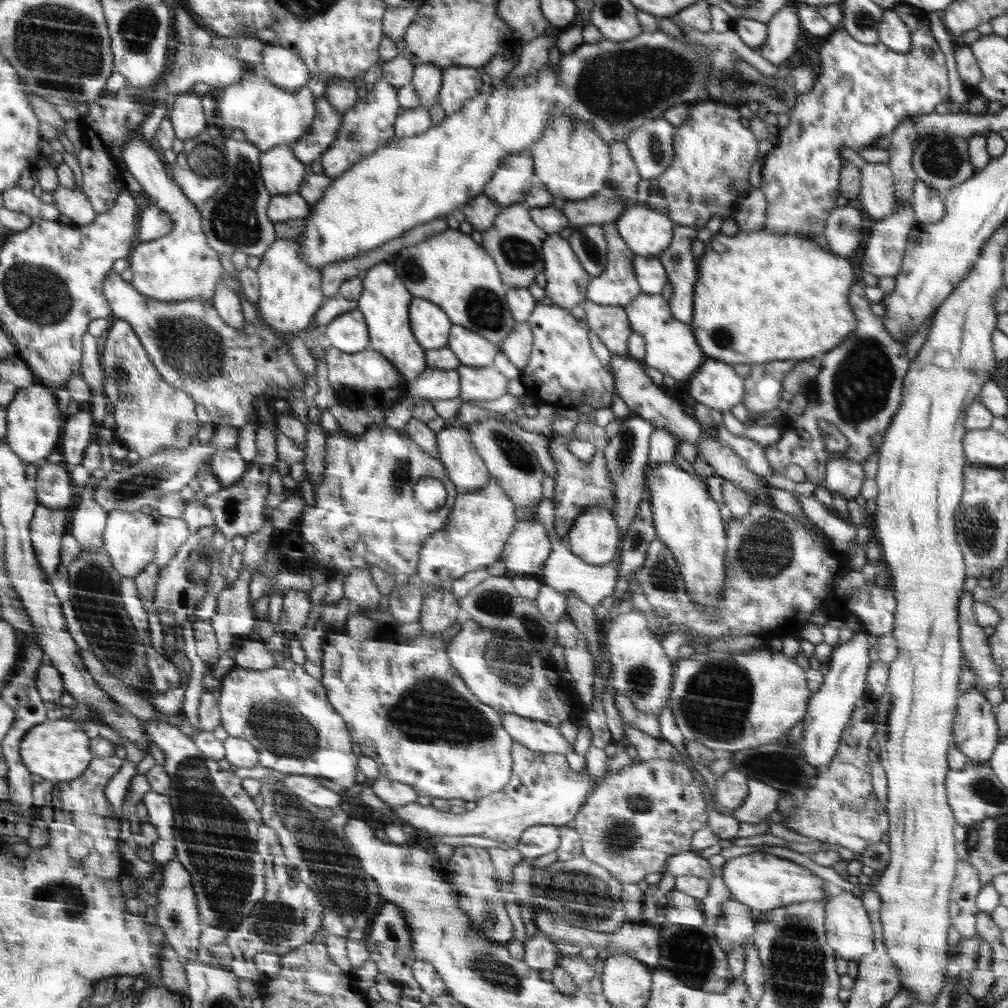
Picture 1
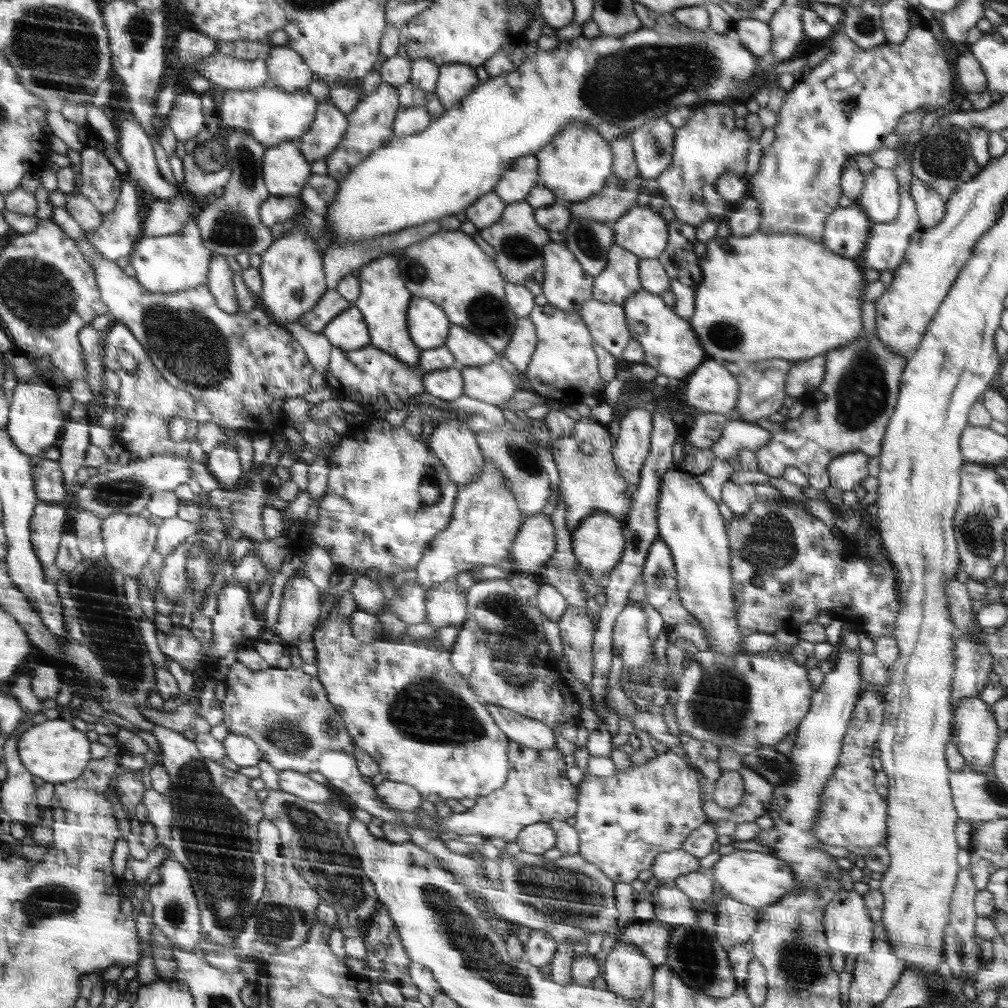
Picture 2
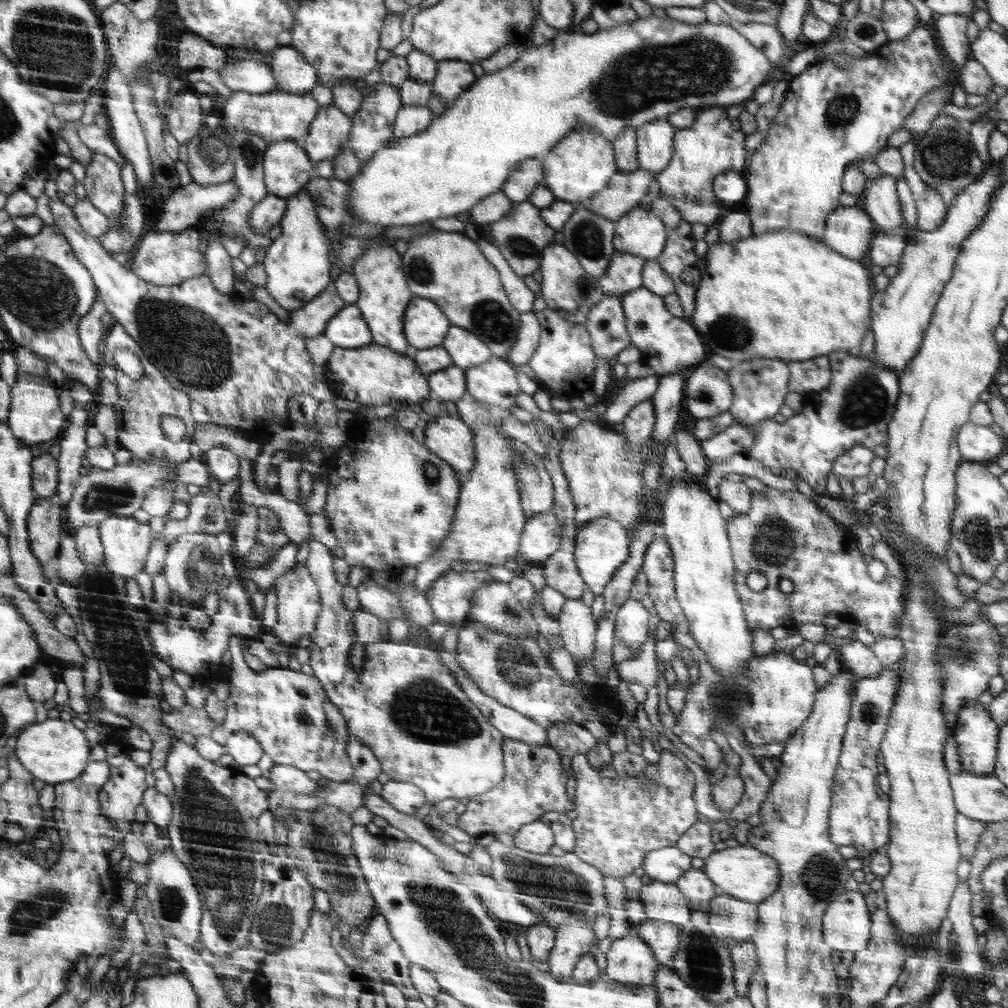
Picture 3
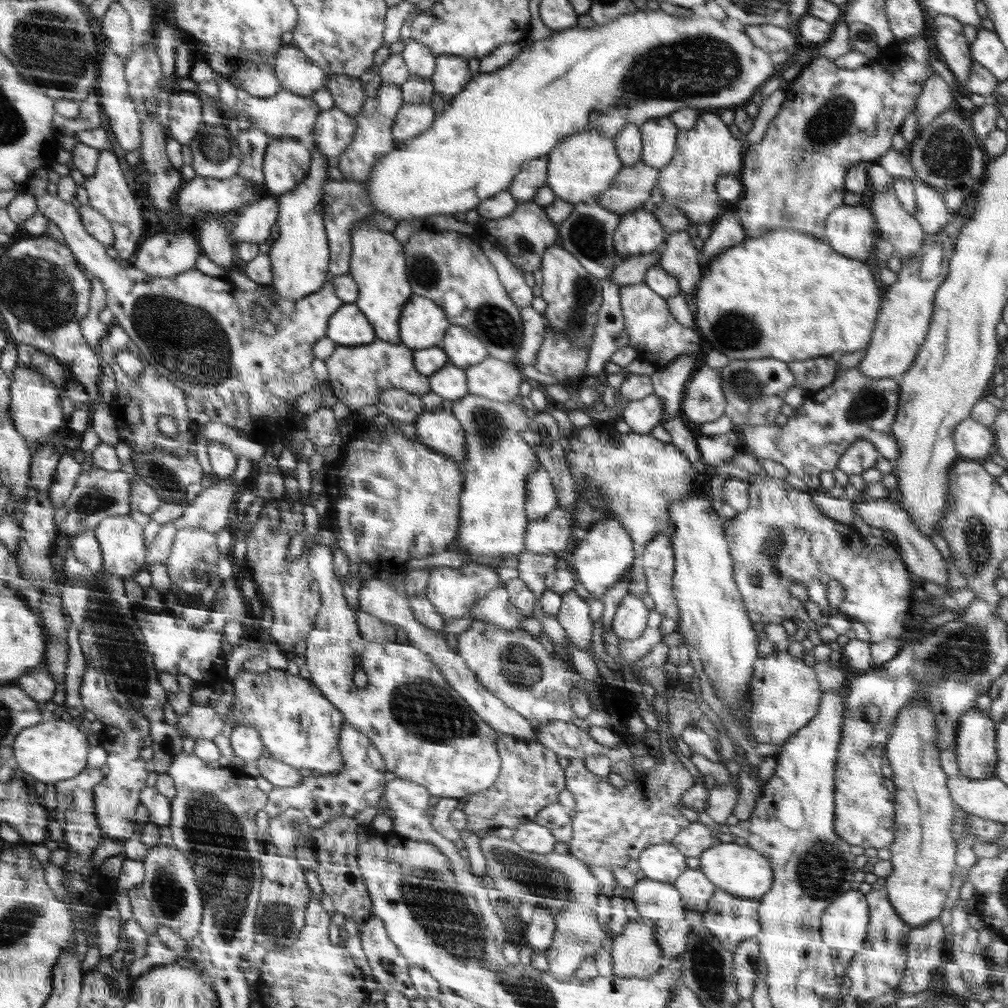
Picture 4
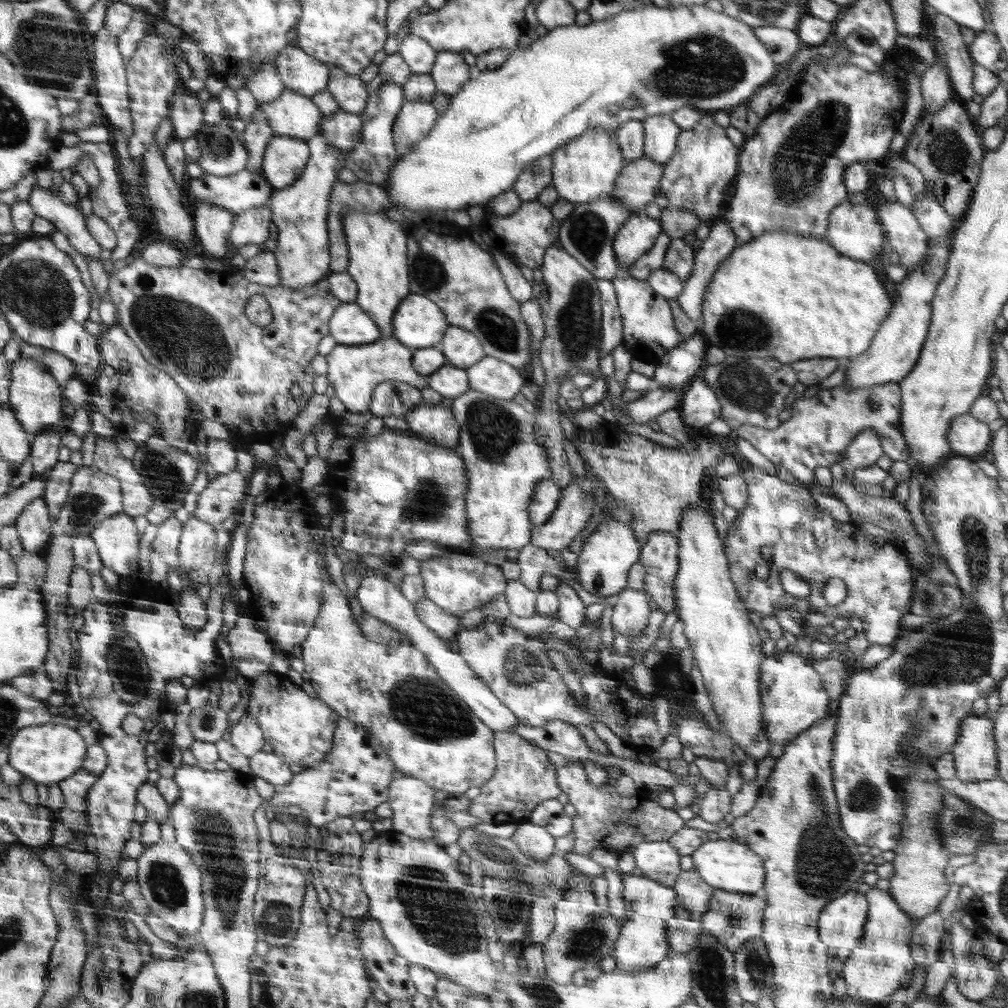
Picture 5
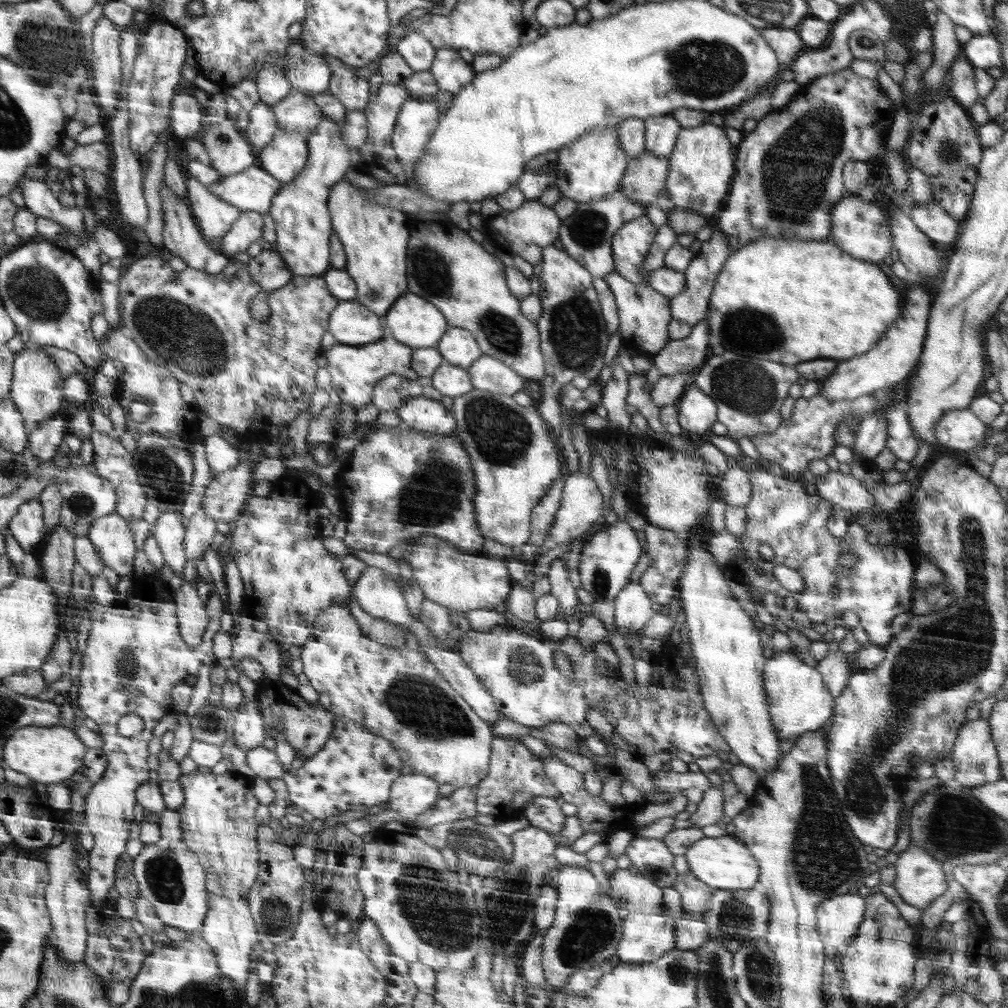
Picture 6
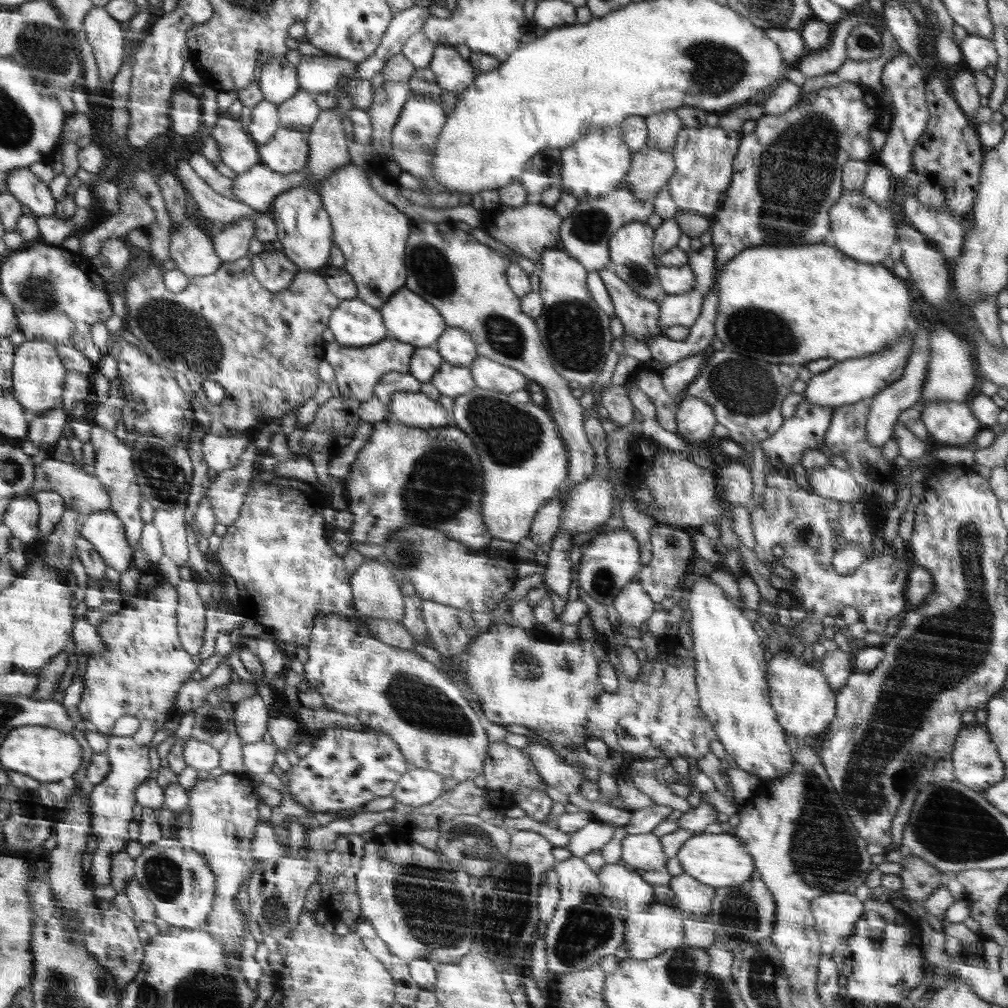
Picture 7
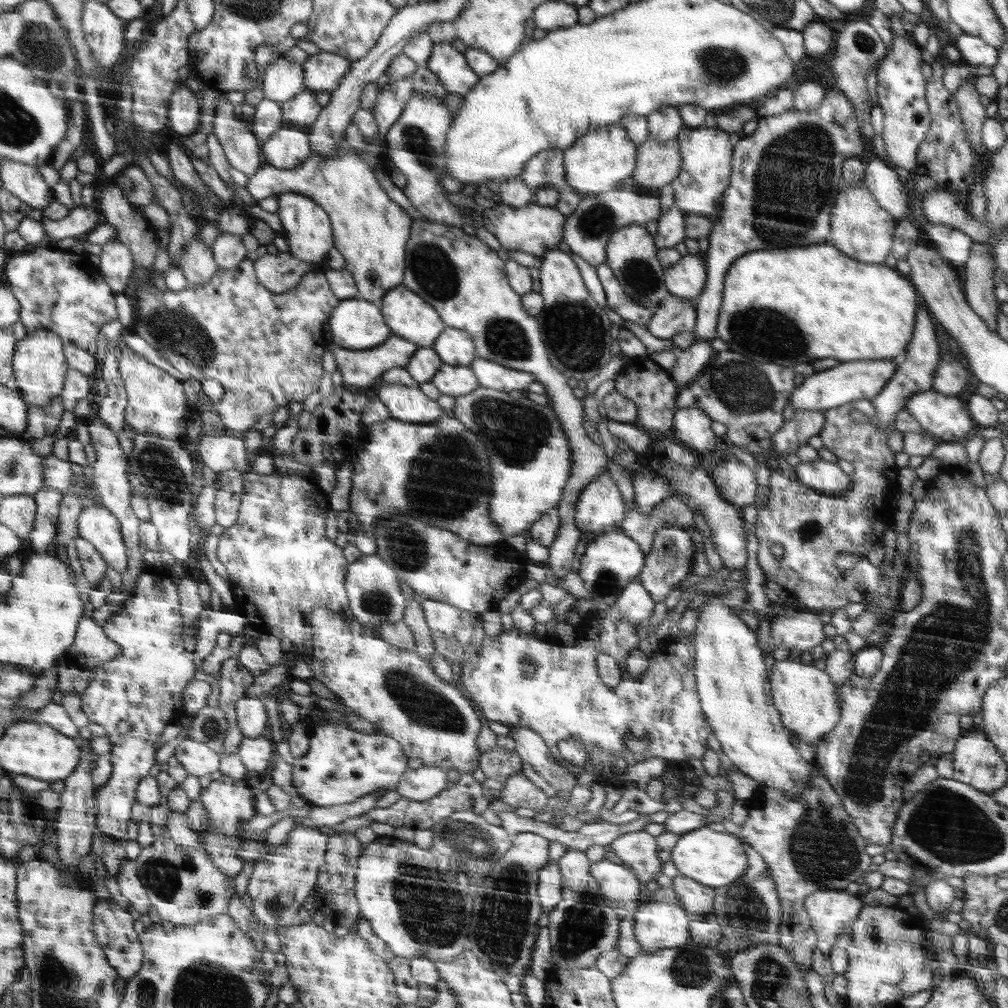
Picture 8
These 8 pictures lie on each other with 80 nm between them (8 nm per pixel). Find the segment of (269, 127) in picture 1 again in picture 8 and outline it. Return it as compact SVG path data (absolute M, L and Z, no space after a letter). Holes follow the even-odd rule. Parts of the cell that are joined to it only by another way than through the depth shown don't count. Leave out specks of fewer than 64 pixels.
M305 89L295 98L281 104L284 126L311 129L322 113L317 92Z

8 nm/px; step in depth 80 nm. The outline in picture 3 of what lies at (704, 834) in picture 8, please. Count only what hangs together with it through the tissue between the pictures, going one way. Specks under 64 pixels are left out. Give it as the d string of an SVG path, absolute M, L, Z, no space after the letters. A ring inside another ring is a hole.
M749 844L712 851L705 859L704 872L726 894L757 905L778 888L781 877L776 860L756 848L752 848Z

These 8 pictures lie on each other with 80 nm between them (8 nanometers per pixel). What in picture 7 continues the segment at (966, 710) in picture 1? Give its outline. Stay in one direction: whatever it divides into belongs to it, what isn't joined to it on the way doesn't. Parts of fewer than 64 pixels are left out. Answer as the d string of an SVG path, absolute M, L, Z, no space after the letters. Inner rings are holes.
M984 724L963 727L956 737L950 758L953 760L955 780L976 792L982 793L986 788L1006 778L1004 763Z

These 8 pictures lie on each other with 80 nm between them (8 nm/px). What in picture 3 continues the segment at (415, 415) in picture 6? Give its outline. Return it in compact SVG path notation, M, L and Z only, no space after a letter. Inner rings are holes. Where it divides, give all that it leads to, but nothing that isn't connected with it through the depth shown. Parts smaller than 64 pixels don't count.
M445 412L424 423L423 444L451 465L456 476L466 479L477 462L475 435L470 425Z

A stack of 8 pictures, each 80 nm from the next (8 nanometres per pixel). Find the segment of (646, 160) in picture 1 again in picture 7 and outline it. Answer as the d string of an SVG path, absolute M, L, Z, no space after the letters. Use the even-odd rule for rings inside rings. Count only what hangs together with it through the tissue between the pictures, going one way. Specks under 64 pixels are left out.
M675 110L662 112L659 115L652 115L645 118L647 122L647 144L646 146L651 146L655 149L660 149L663 151L672 150L676 142L679 139L679 133L683 131L682 124L680 124L680 118Z

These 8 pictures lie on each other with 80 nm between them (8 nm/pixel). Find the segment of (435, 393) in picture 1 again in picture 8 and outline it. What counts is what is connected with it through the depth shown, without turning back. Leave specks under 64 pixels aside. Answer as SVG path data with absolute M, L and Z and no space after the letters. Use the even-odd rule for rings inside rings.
M443 363L431 383L441 392L448 396L459 397L475 391L479 387L479 380L470 365L452 366Z

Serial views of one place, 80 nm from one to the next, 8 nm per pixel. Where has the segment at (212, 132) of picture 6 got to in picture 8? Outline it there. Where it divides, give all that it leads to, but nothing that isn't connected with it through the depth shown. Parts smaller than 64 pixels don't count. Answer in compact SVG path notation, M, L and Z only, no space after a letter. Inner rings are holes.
M220 94L215 109L214 136L221 144L232 167L252 176L264 164L260 141L252 132L252 123L236 118L234 105Z

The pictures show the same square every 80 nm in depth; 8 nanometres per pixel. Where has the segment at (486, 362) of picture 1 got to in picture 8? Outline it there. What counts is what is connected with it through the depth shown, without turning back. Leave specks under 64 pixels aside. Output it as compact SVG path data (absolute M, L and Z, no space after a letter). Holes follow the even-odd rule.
M446 326L443 334L433 344L433 349L439 353L444 363L452 366L468 366L477 357L474 338L459 328Z

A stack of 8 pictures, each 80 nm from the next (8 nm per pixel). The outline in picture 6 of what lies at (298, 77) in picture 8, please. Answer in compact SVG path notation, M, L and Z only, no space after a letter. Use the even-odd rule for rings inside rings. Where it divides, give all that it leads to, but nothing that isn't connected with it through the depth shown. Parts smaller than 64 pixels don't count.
M263 63L258 71L255 83L262 103L272 106L290 95L292 92L290 82L283 68Z

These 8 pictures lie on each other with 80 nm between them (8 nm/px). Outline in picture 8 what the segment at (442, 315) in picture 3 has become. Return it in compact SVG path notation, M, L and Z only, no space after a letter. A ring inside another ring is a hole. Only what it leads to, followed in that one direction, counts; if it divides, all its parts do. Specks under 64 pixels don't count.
M407 286L391 288L380 303L384 320L394 335L420 347L430 347L446 328L435 307Z

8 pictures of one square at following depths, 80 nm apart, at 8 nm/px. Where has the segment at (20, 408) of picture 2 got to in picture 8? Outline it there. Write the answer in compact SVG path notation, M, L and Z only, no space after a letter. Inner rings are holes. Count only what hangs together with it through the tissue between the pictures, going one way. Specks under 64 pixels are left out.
M38 330L18 342L14 356L15 385L24 393L28 404L44 406L51 403L55 396L62 395L62 384L67 380L66 361L64 342L54 332Z

